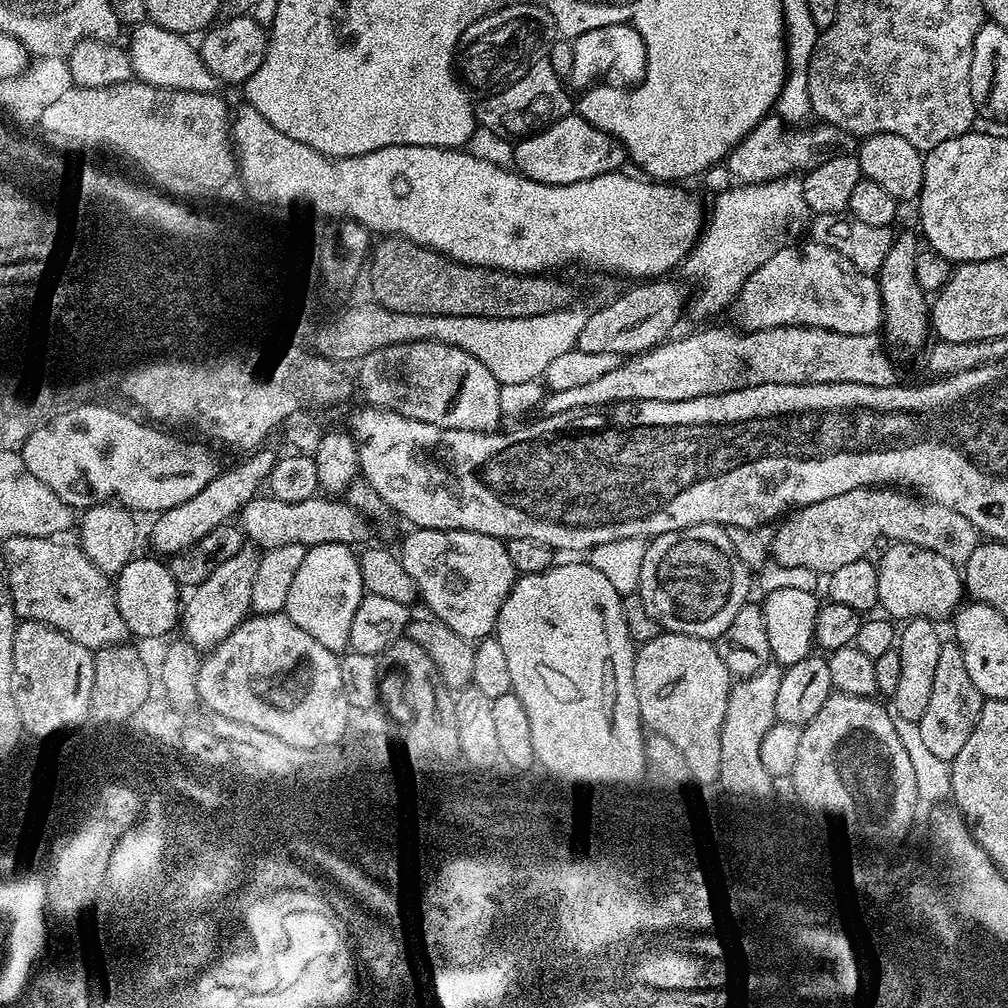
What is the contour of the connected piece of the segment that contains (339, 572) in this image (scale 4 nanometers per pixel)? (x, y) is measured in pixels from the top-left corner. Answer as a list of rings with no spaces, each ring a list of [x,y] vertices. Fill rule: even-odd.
[[[320,544],[317,548],[309,548],[302,566],[298,566],[298,574],[294,574],[294,583],[290,585],[290,594],[286,597],[284,612],[294,622],[294,626],[302,626],[310,638],[322,642],[326,650],[340,654],[348,648],[350,624],[354,622],[354,610],[366,595],[362,582],[359,555],[347,544]]]

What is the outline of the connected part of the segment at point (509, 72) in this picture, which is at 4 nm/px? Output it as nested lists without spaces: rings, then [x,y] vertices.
[[[514,2],[474,22],[460,35],[454,68],[473,93],[488,94],[497,86],[507,86],[532,71],[543,57],[540,55],[547,50],[548,43],[555,41],[557,36],[556,19],[545,8],[531,2]]]

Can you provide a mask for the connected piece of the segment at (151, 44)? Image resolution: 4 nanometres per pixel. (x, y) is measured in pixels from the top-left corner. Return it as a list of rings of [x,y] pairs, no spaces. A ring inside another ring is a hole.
[[[151,22],[135,25],[131,29],[132,41],[126,44],[126,51],[132,60],[135,79],[144,80],[159,88],[170,90],[190,90],[191,92],[216,92],[218,81],[206,70],[197,45],[187,44],[178,32],[160,28]]]

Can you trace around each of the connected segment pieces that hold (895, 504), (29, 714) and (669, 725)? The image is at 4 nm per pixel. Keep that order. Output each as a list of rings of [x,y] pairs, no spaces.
[[[892,486],[855,488],[846,490],[846,494],[834,494],[834,498],[822,498],[822,502],[814,502],[804,508],[789,511],[779,524],[780,529],[777,530],[776,537],[771,537],[770,540],[770,552],[774,560],[777,560],[777,565],[785,568],[805,568],[817,574],[830,574],[838,570],[838,566],[865,559],[869,555],[868,551],[880,539],[884,539],[884,542],[913,544],[919,548],[934,550],[934,554],[942,554],[942,558],[957,566],[963,566],[970,554],[974,554],[976,547],[982,543],[981,533],[977,532],[970,518],[962,518],[958,510],[950,510],[950,506],[942,506],[936,500],[921,498]]]
[[[24,620],[16,625],[14,670],[18,710],[27,720],[30,732],[53,732],[56,728],[84,720],[94,681],[93,649],[74,642],[51,624]]]
[[[661,631],[658,638],[636,648],[634,690],[638,694],[638,710],[645,729],[660,733],[674,743],[686,758],[690,774],[697,785],[719,781],[720,735],[726,718],[726,702],[732,693],[733,677],[729,676],[715,643],[677,632]]]

